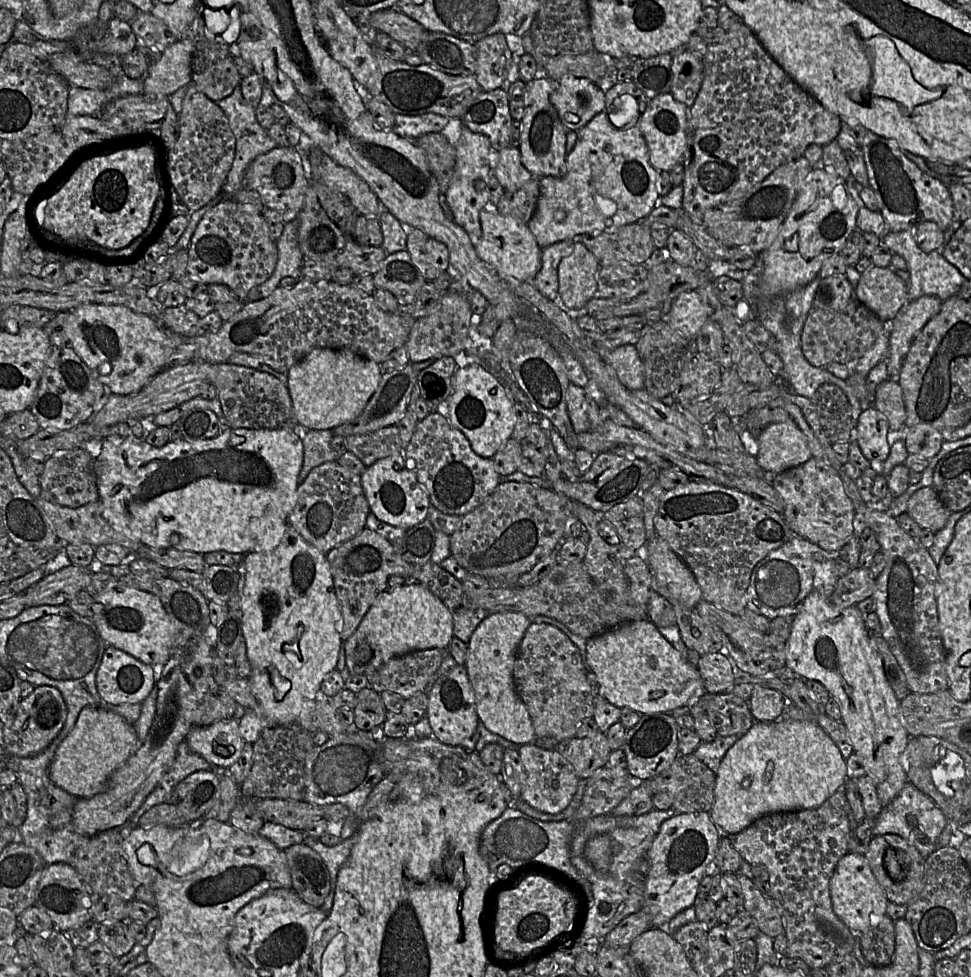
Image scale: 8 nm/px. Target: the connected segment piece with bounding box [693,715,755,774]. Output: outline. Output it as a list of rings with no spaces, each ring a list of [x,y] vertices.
[[[752,715],[746,717],[742,729],[734,735],[722,737],[717,736],[712,742],[701,742],[693,755],[706,764],[717,774],[720,763],[733,744],[744,736],[755,722]]]

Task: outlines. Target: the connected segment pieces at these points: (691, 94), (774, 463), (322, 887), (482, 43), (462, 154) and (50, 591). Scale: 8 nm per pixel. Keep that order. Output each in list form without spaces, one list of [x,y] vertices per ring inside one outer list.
[[[686,48],[673,53],[671,93],[676,100],[690,108],[697,98],[703,79],[703,58]]]
[[[793,419],[769,424],[758,435],[756,460],[767,473],[782,473],[811,457],[805,435]]]
[[[301,843],[283,850],[292,879],[292,889],[307,904],[322,907],[330,892],[330,874],[321,856]]]
[[[495,33],[474,43],[476,50],[475,77],[483,91],[506,86],[513,55],[521,54],[517,36]]]
[[[462,127],[456,145],[456,165],[453,178],[446,192],[448,206],[453,213],[453,221],[465,230],[474,247],[482,237],[480,211],[490,200],[490,170],[493,170],[493,150],[486,135],[474,133]]]
[[[69,564],[30,587],[24,593],[25,608],[67,604],[78,592],[85,590],[91,575],[87,567]]]

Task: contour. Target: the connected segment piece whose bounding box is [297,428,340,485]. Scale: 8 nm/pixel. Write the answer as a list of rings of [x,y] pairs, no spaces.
[[[332,429],[306,430],[303,434],[303,464],[297,482],[300,485],[315,467],[326,463],[338,461],[339,454],[331,447],[334,437]]]

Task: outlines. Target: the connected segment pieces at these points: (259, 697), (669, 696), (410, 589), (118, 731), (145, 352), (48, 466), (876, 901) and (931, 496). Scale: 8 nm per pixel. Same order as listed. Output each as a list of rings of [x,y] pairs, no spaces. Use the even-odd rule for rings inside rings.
[[[287,525],[282,539],[273,550],[247,553],[242,563],[245,567],[242,633],[251,665],[250,685],[258,707],[246,710],[239,720],[239,732],[246,742],[254,743],[266,728],[297,725],[306,703],[314,702],[325,675],[336,668],[342,644],[343,617],[326,554],[304,540],[290,525]]]
[[[649,619],[623,623],[587,640],[586,659],[602,688],[606,701],[622,709],[629,708],[641,715],[669,713],[689,706],[706,693],[697,667],[685,660]]]
[[[419,583],[387,588],[375,599],[355,632],[345,641],[346,669],[364,675],[390,659],[429,648],[447,649],[453,637],[453,616],[443,602]]]
[[[103,706],[84,707],[67,737],[58,746],[49,768],[49,778],[77,798],[89,798],[107,787],[111,774],[138,748],[134,725]]]
[[[80,305],[69,311],[66,334],[70,347],[92,370],[97,370],[103,362],[111,364],[111,372],[100,375],[98,379],[117,395],[141,390],[165,368],[176,347],[170,335],[153,318],[124,305]]]
[[[85,448],[59,451],[47,458],[39,475],[40,498],[69,508],[78,508],[99,499],[94,458]]]
[[[849,852],[840,858],[831,875],[830,898],[835,914],[853,933],[866,931],[875,920],[879,920],[886,915],[889,902],[884,890],[876,880],[865,855]]]
[[[932,487],[919,489],[910,497],[907,513],[923,528],[936,533],[947,523],[952,513]]]

